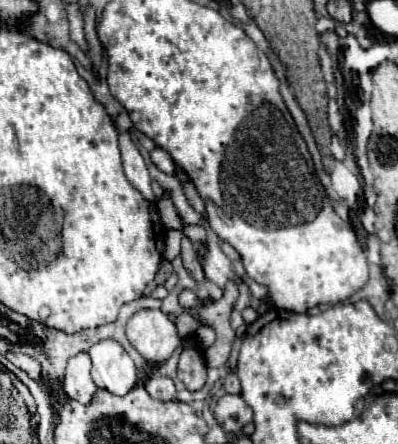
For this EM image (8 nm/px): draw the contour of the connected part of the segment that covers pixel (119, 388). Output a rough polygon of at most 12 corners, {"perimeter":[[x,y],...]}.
{"perimeter":[[116,340],[88,350],[92,380],[112,394],[136,386],[136,366]]}

